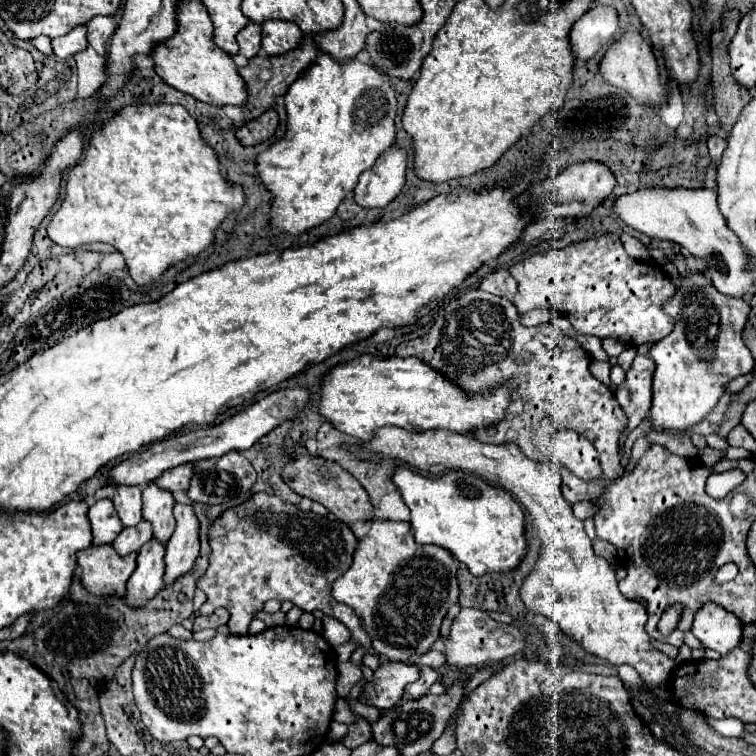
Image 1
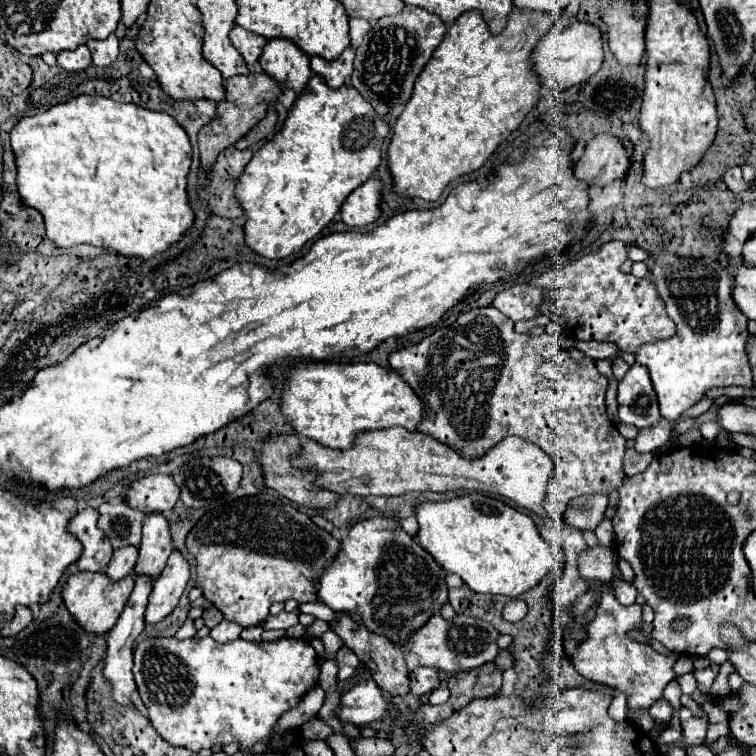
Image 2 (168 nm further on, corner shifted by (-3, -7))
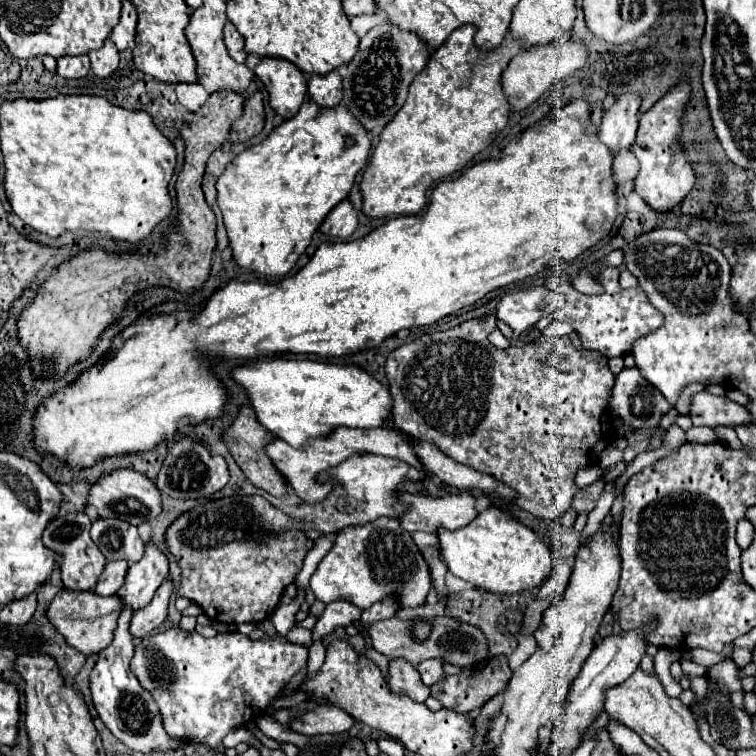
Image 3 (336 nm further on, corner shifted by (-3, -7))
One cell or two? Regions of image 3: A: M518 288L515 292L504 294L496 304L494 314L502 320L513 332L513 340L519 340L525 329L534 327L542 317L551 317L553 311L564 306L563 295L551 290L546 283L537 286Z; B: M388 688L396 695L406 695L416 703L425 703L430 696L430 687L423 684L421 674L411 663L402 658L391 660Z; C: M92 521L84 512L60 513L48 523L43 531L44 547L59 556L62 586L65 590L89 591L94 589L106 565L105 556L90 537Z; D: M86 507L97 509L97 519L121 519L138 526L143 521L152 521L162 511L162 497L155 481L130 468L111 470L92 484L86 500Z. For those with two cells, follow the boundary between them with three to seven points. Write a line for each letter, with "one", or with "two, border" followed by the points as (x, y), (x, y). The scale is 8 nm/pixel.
A: one
B: one
C: one
D: one

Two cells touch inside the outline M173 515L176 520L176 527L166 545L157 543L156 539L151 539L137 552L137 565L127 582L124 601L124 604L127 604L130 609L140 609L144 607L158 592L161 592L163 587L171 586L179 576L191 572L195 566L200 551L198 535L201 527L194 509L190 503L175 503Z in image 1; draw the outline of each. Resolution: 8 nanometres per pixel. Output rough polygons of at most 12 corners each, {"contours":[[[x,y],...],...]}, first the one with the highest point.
{"contours":[[[175,503],[163,587],[191,572],[200,551],[197,516]],[[165,544],[137,552],[124,604],[140,609],[163,589]]]}

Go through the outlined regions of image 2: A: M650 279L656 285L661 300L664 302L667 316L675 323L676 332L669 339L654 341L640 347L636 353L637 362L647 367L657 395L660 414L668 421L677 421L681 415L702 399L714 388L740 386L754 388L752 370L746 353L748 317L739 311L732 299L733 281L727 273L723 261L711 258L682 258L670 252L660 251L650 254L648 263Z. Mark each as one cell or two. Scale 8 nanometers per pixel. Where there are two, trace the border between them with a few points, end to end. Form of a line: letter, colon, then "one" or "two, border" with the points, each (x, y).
A: one

